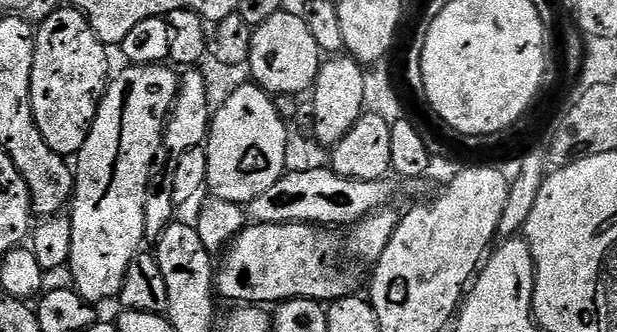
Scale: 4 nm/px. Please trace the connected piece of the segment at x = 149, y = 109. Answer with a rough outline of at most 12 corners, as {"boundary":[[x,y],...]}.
{"boundary":[[179,73],[107,83],[73,165],[74,291],[113,301]]}

